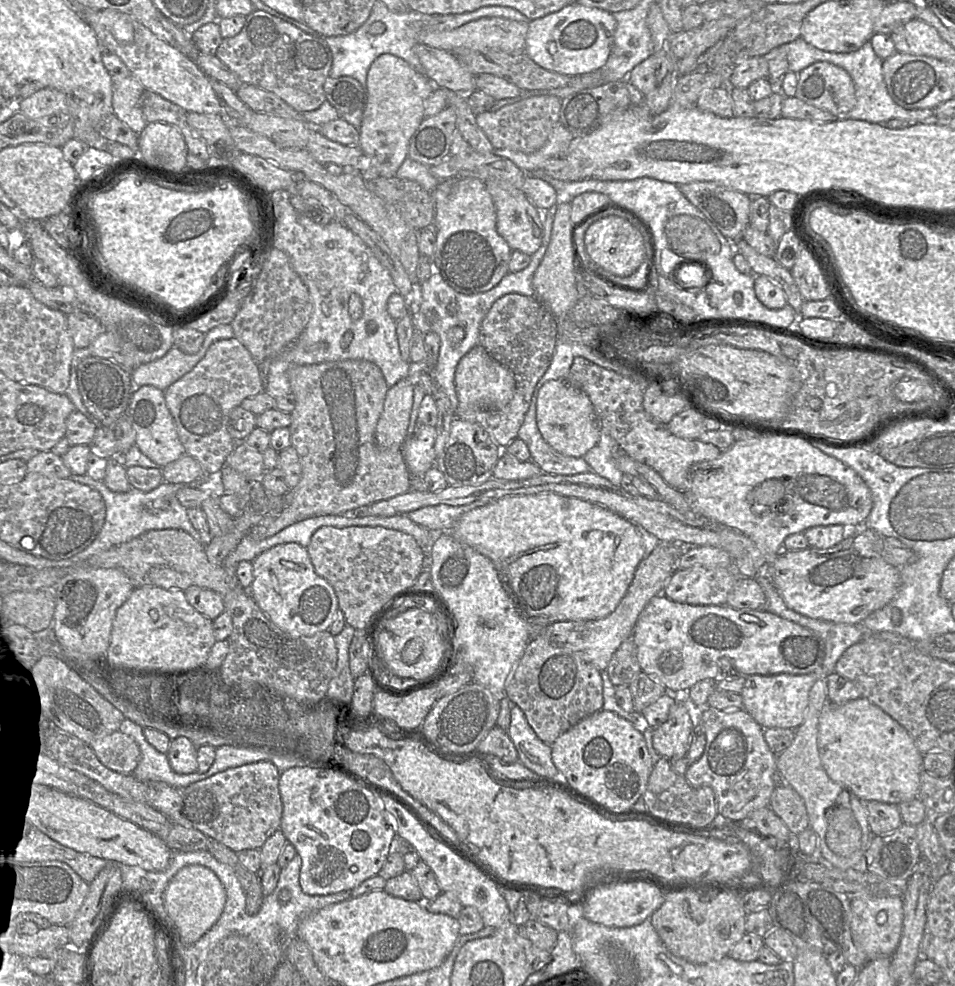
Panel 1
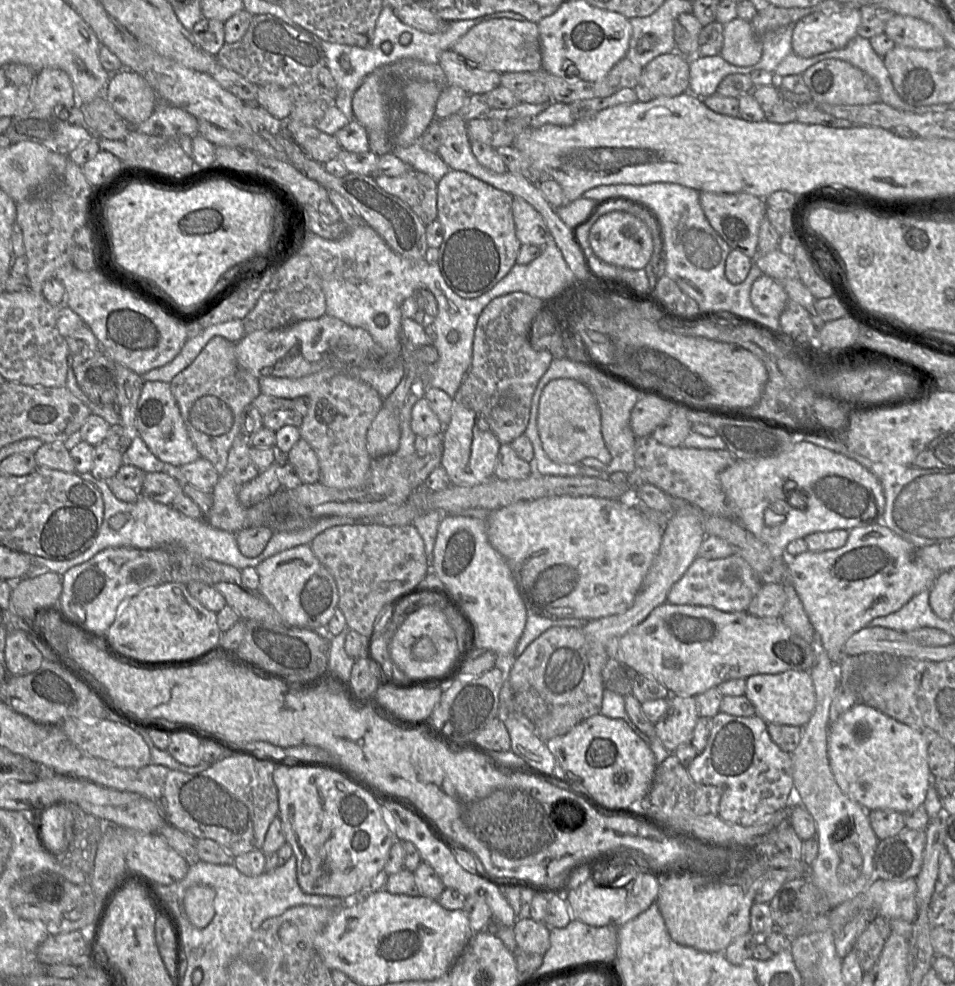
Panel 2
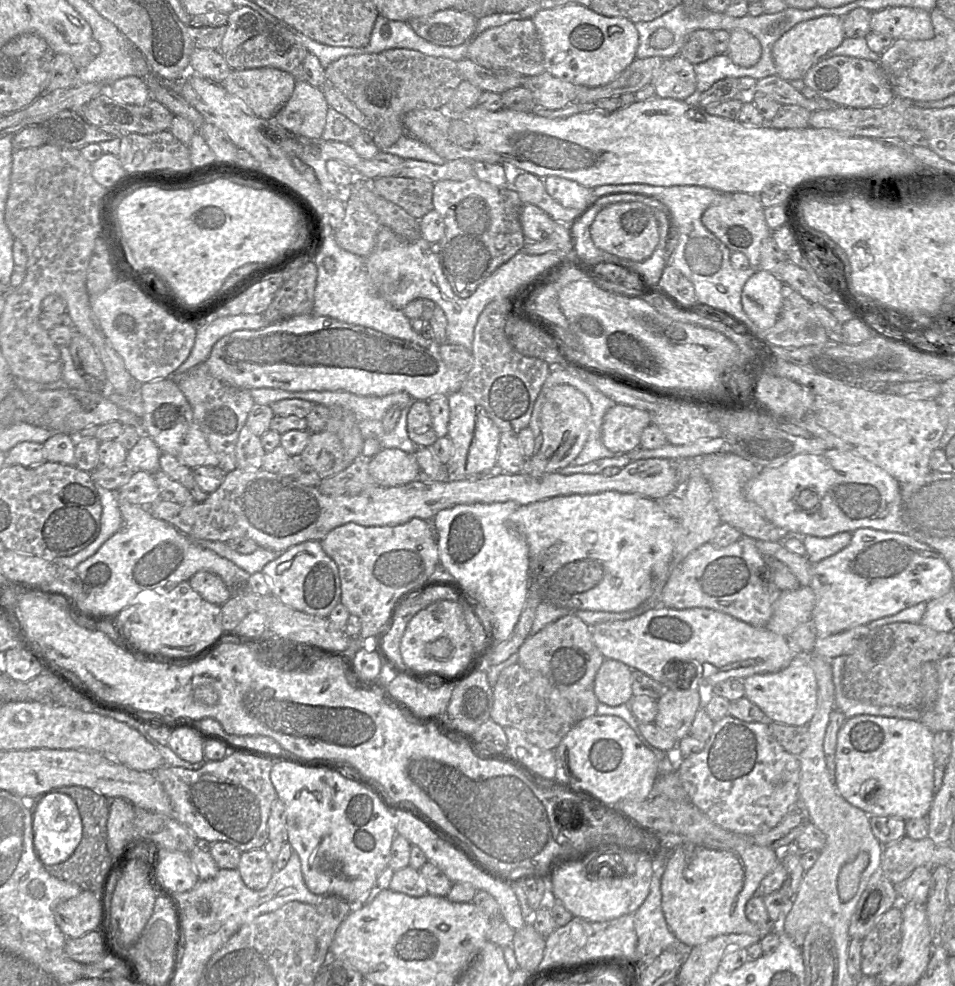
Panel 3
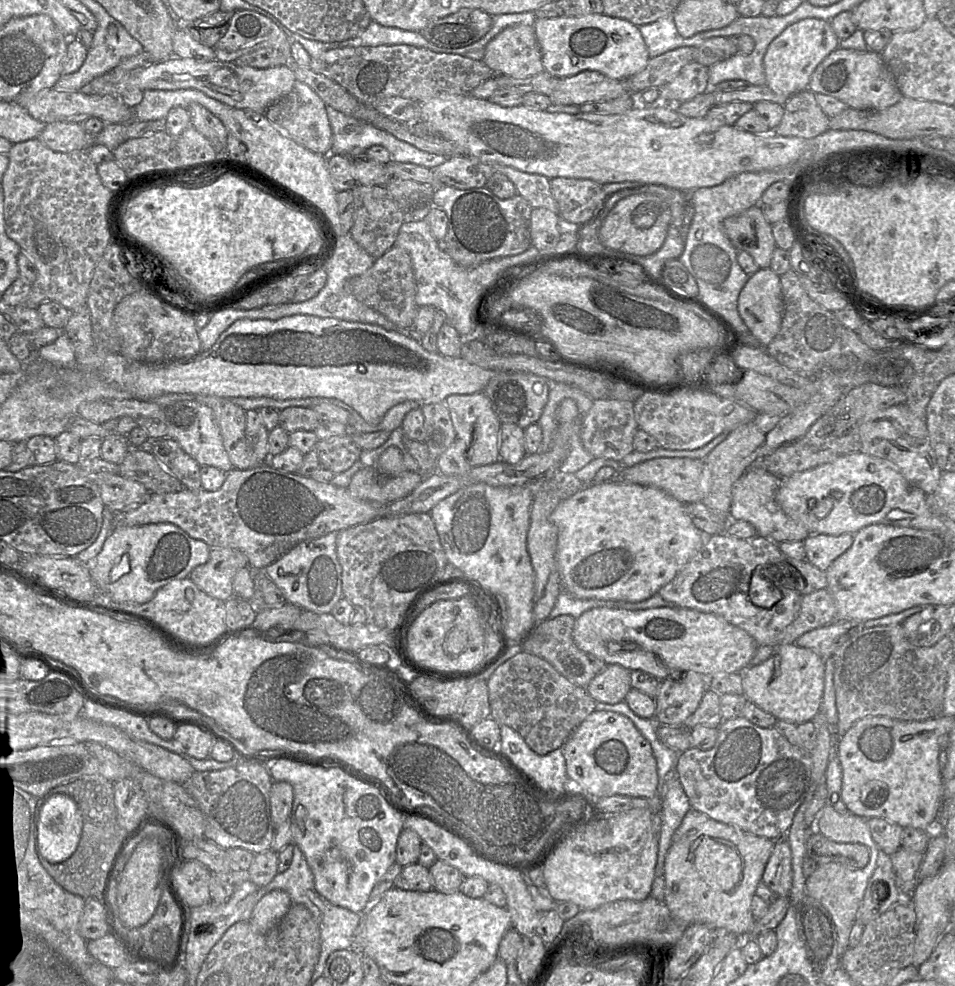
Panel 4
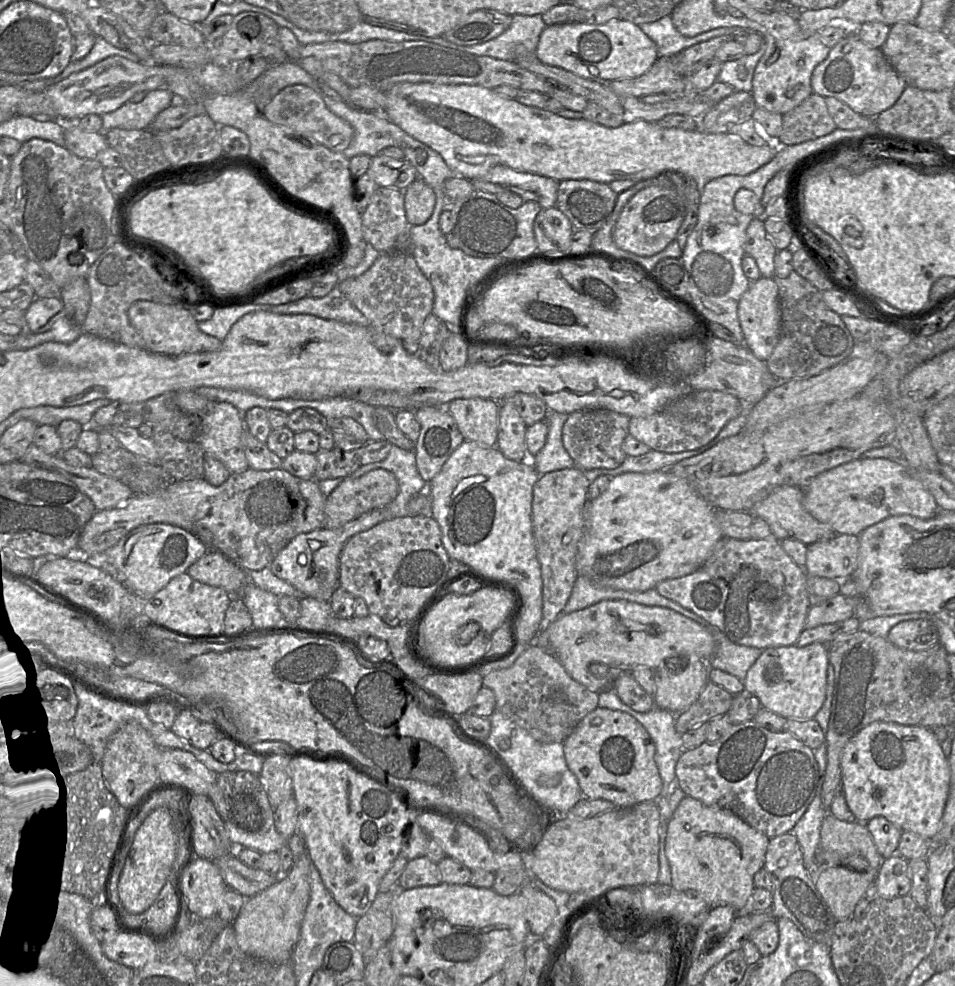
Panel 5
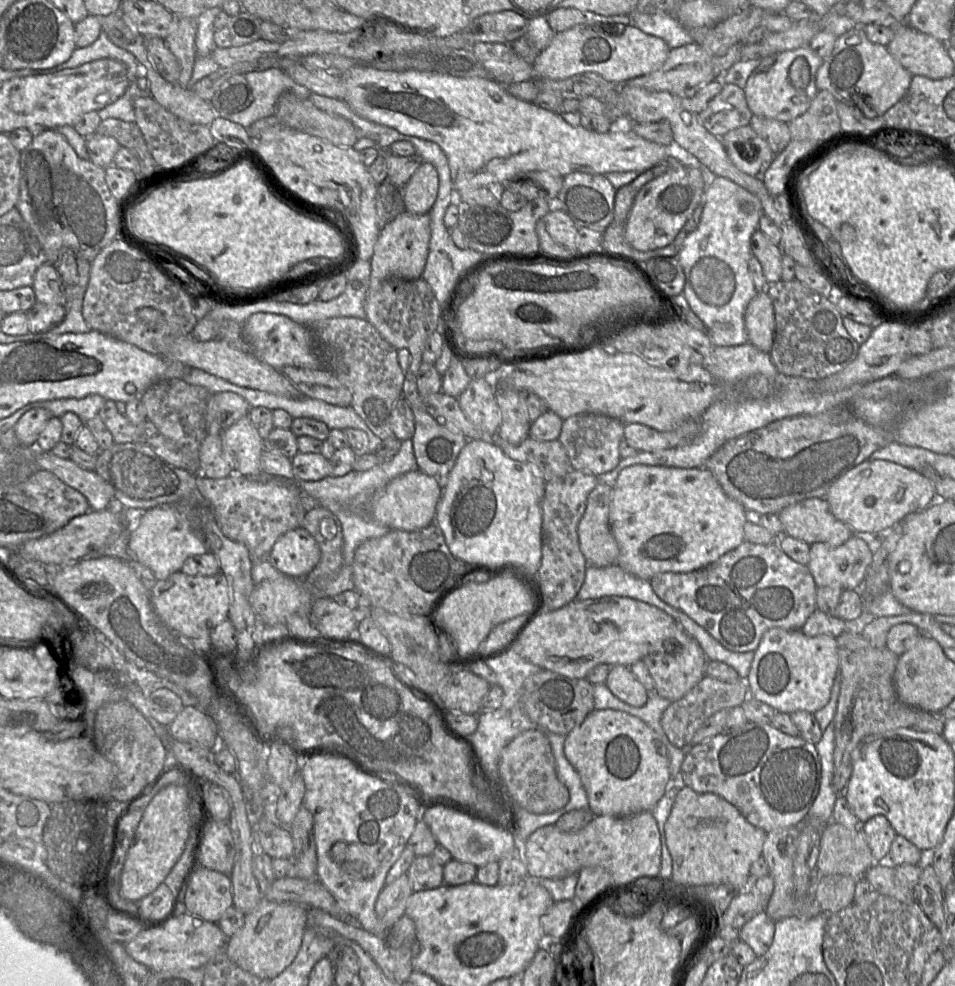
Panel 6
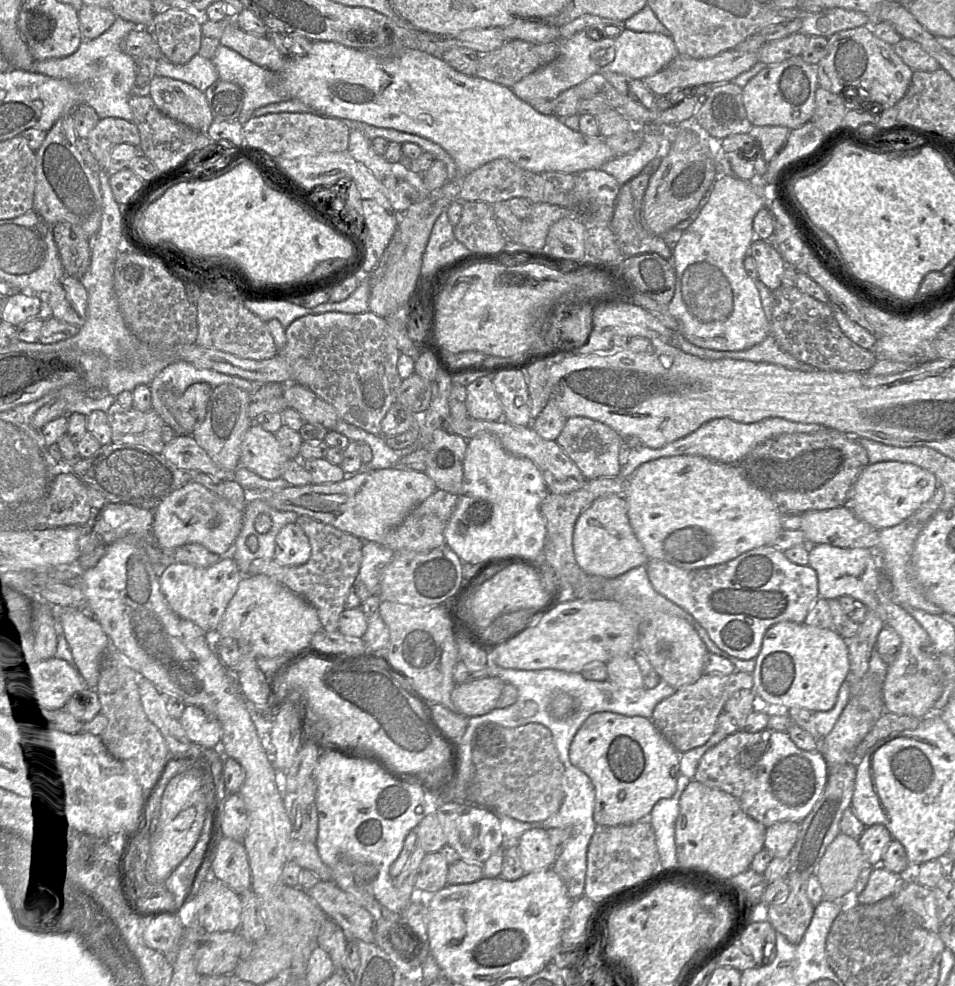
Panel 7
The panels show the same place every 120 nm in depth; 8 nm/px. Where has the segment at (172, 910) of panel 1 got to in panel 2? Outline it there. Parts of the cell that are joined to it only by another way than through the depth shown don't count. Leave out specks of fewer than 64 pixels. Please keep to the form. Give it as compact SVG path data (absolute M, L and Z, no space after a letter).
M193 885L184 893L183 911L189 922L206 927L215 915L215 891L210 886Z

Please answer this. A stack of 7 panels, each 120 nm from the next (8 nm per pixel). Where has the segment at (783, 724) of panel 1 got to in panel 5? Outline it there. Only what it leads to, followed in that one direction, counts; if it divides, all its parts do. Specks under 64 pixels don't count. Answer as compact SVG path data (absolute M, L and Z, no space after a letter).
M815 642L804 647L791 646L764 649L748 670L743 680L746 694L756 697L762 708L770 710L785 719L813 719L826 698L827 672L829 666L828 645Z

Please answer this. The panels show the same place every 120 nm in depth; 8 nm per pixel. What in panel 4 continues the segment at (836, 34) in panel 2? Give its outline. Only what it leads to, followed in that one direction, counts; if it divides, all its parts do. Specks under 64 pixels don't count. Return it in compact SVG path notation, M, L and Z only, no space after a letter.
M805 18L791 24L769 44L764 55L766 85L784 97L808 89L810 77L816 67L839 47L839 43L829 21Z

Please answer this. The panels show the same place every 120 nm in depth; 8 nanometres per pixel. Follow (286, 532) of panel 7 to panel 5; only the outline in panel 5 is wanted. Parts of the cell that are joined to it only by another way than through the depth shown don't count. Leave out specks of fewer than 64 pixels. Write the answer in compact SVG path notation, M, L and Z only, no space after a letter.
M380 507L361 514L336 529L316 529L301 533L291 539L270 564L271 571L278 578L293 585L303 596L330 601L339 585L339 556L345 542L353 535L369 530L380 522L391 519L386 507Z

